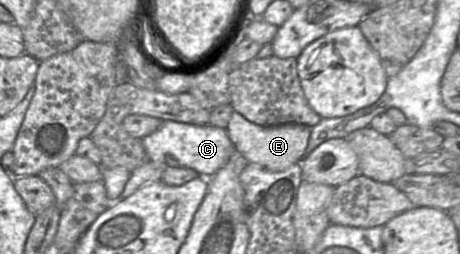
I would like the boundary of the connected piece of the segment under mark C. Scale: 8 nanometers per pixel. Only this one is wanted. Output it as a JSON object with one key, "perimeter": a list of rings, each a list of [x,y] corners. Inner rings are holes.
{"perimeter":[[[164,120],[156,131],[141,140],[149,160],[165,164],[166,157],[172,156],[177,159],[179,168],[194,169],[206,178],[212,177],[225,166],[235,151],[226,129],[209,124],[199,126]]]}

